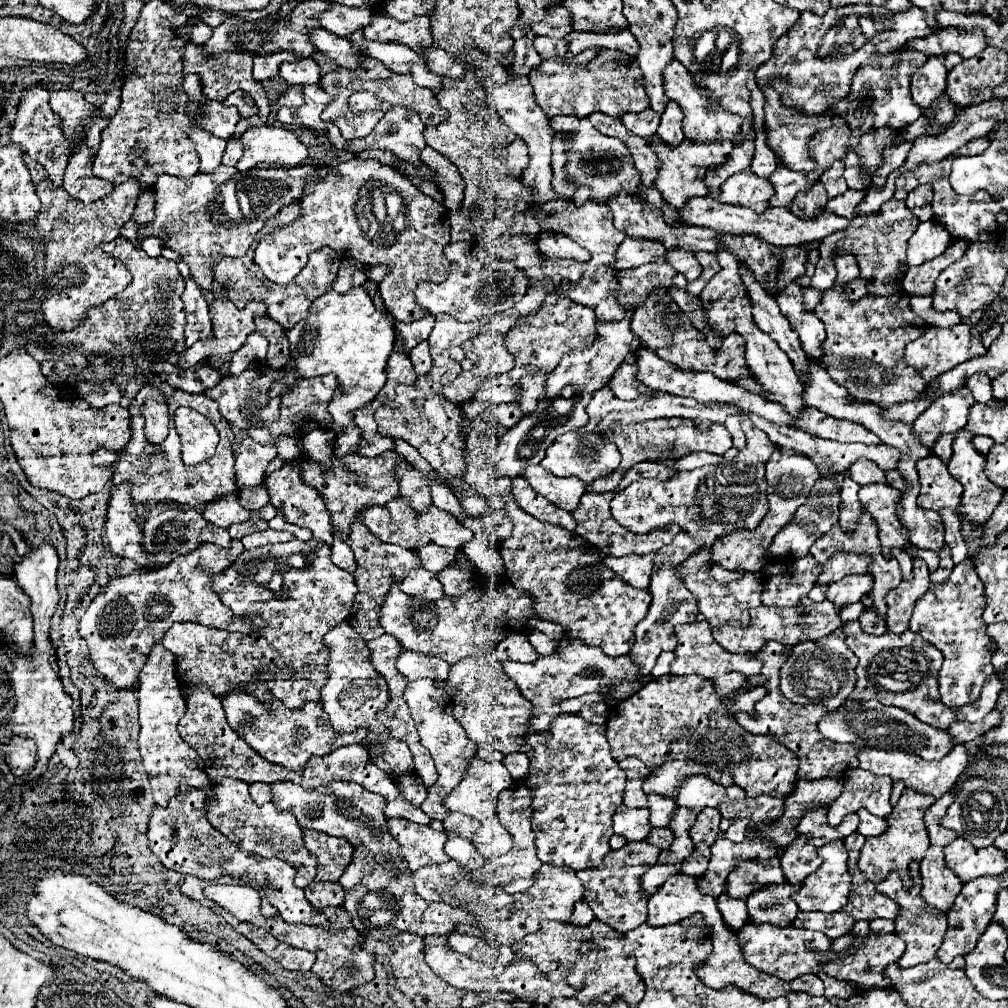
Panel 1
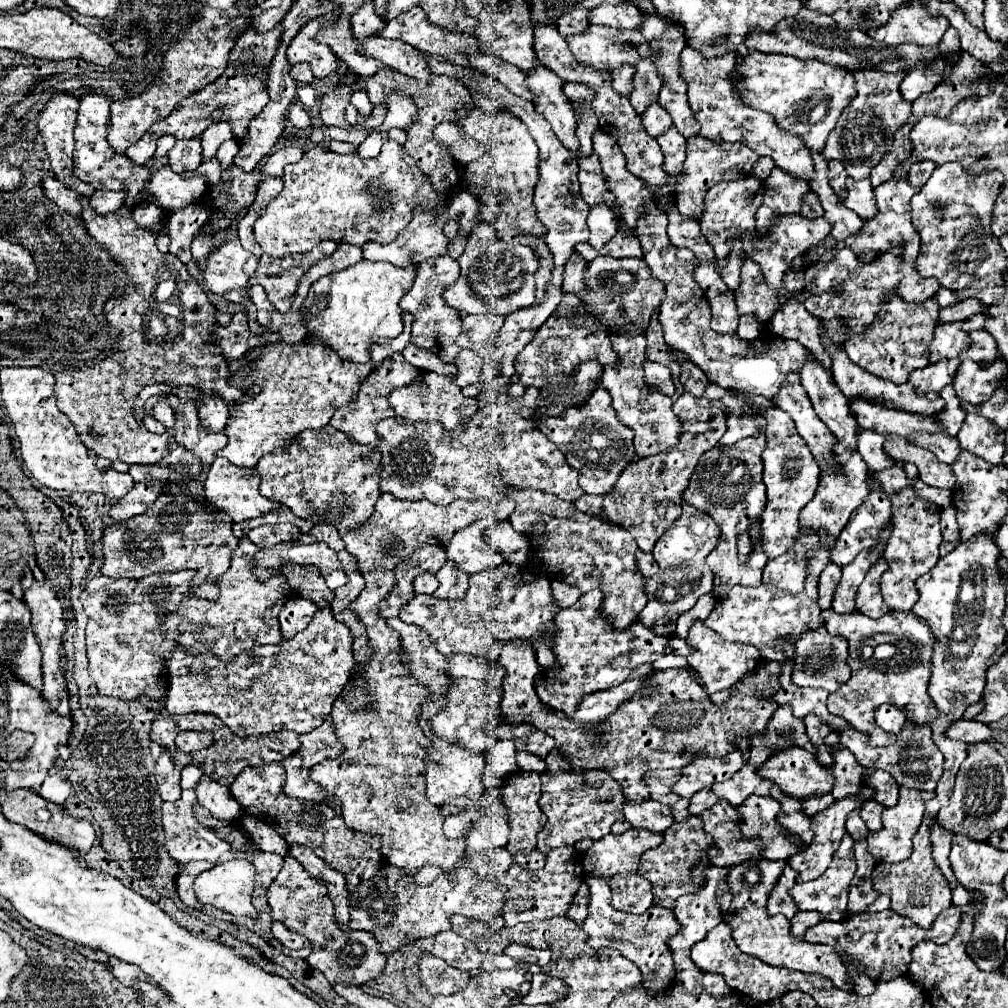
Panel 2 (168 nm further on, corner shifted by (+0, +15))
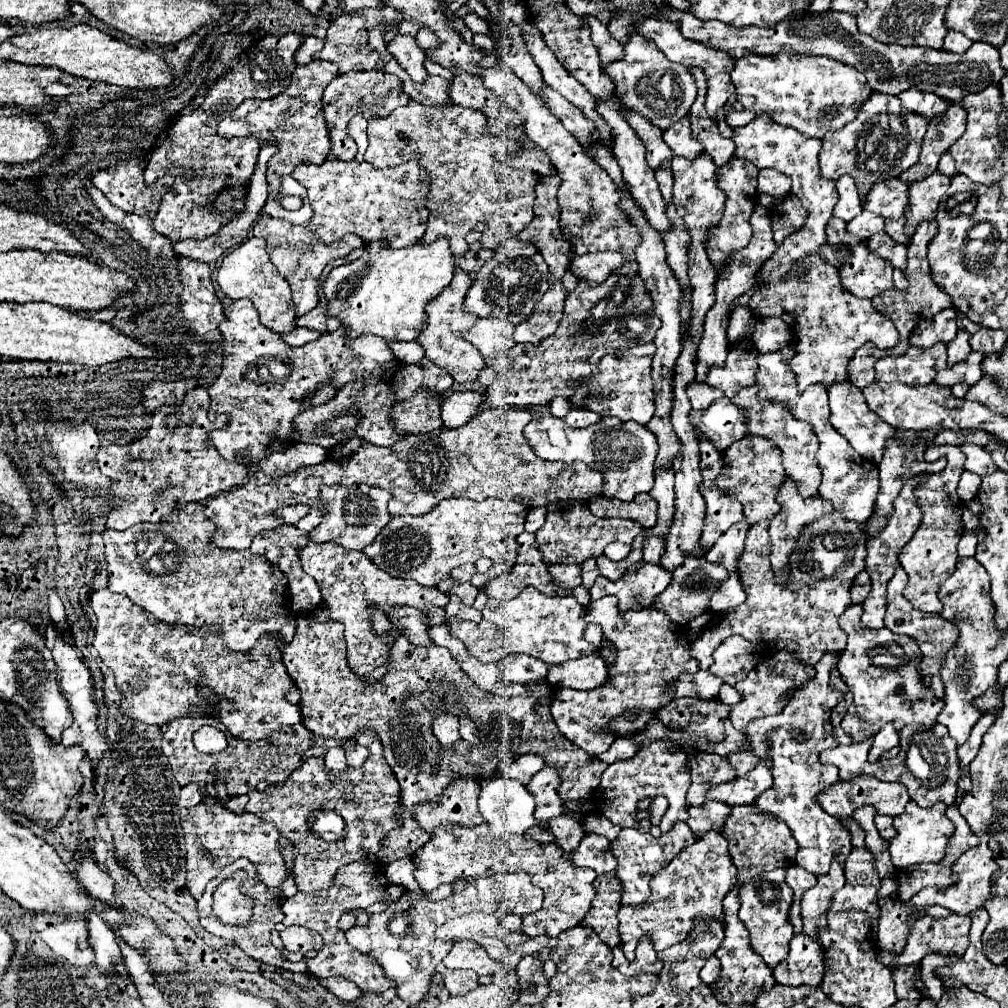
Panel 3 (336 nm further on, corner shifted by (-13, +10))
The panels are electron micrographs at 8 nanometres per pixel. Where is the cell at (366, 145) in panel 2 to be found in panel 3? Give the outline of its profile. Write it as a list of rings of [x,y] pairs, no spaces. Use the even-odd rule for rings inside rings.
[[[410,100],[406,106],[400,106],[400,110],[394,110],[386,118],[370,118],[367,121],[366,162],[374,164],[376,168],[384,168],[402,164],[414,158],[414,154],[420,154],[420,162],[430,174],[430,190],[426,196],[428,208],[432,210],[420,242],[432,244],[438,238],[446,238],[456,260],[468,252],[464,236],[476,222],[488,224],[480,241],[484,249],[494,250],[495,237],[498,242],[514,238],[534,218],[532,204],[538,176],[530,170],[514,170],[492,158],[500,150],[518,152],[520,146],[500,136],[486,136],[484,130],[486,116],[480,110],[458,104],[422,106],[416,100]]]

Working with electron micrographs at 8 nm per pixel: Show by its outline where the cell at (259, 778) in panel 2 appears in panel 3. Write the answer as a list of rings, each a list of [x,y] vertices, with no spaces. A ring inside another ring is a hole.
[[[360,730],[356,734],[356,742],[370,750],[370,756],[362,768],[326,772],[324,758],[308,758],[286,778],[282,786],[268,786],[266,790],[248,792],[250,800],[246,804],[246,810],[262,818],[264,822],[272,822],[278,832],[294,844],[294,878],[298,890],[318,892],[322,888],[330,888],[338,868],[350,862],[380,862],[378,852],[382,850],[386,834],[400,826],[400,786],[382,756],[380,738],[374,734],[374,730]],[[354,784],[362,789],[354,789]],[[312,786],[320,790],[312,792]],[[330,788],[334,788],[334,792],[328,792]],[[318,810],[332,810],[344,818],[342,836],[324,840],[318,832],[314,832]],[[358,816],[362,816],[362,820]]]

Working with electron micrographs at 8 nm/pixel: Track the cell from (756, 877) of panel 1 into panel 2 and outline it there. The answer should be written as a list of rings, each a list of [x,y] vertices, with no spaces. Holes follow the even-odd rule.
[[[757,859],[757,861],[747,861],[729,871],[729,893],[733,895],[733,903],[729,907],[729,917],[725,917],[725,923],[731,925],[733,931],[733,941],[745,955],[753,955],[759,961],[767,965],[777,965],[777,967],[787,967],[795,969],[801,973],[817,973],[833,981],[835,987],[849,991],[851,985],[847,983],[847,969],[829,949],[829,945],[815,945],[807,941],[797,941],[791,937],[789,921],[785,917],[769,917],[767,915],[767,899],[769,893],[773,891],[773,885],[779,881],[779,875],[785,867],[785,861],[769,861],[769,859]],[[751,873],[757,873],[757,883],[751,881]]]

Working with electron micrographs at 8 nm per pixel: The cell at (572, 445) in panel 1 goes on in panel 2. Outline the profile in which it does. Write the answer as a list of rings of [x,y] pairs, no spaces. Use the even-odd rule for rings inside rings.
[[[597,389],[587,407],[567,407],[559,417],[541,419],[537,427],[565,453],[571,467],[581,475],[581,487],[591,495],[611,493],[613,483],[635,457],[633,429],[621,425],[605,389]]]

